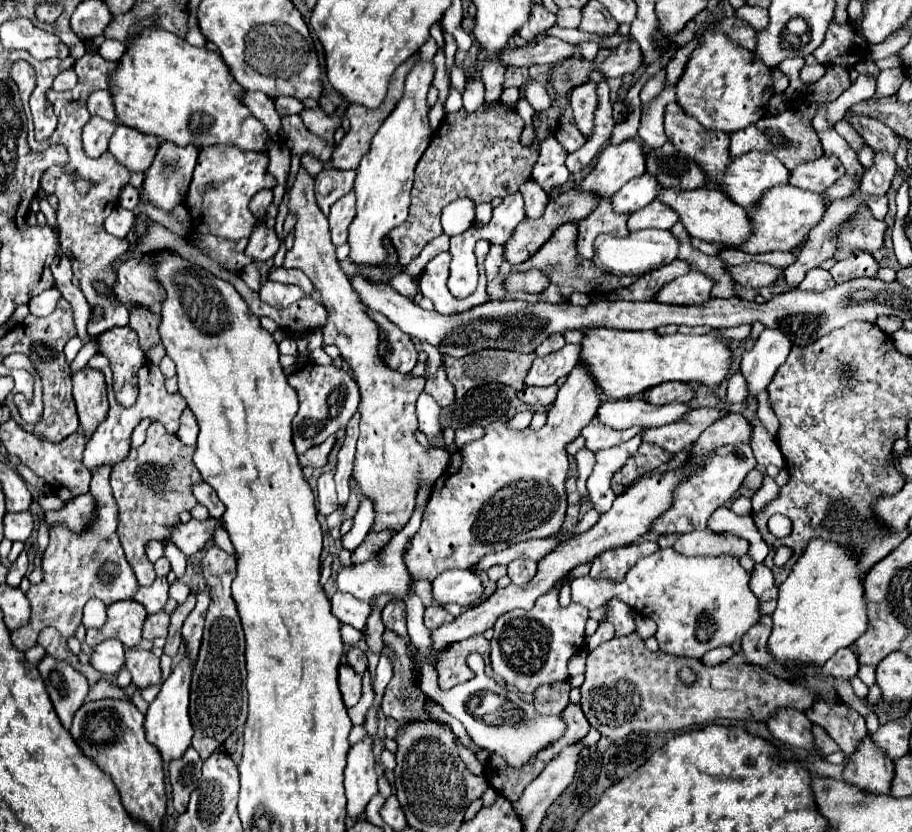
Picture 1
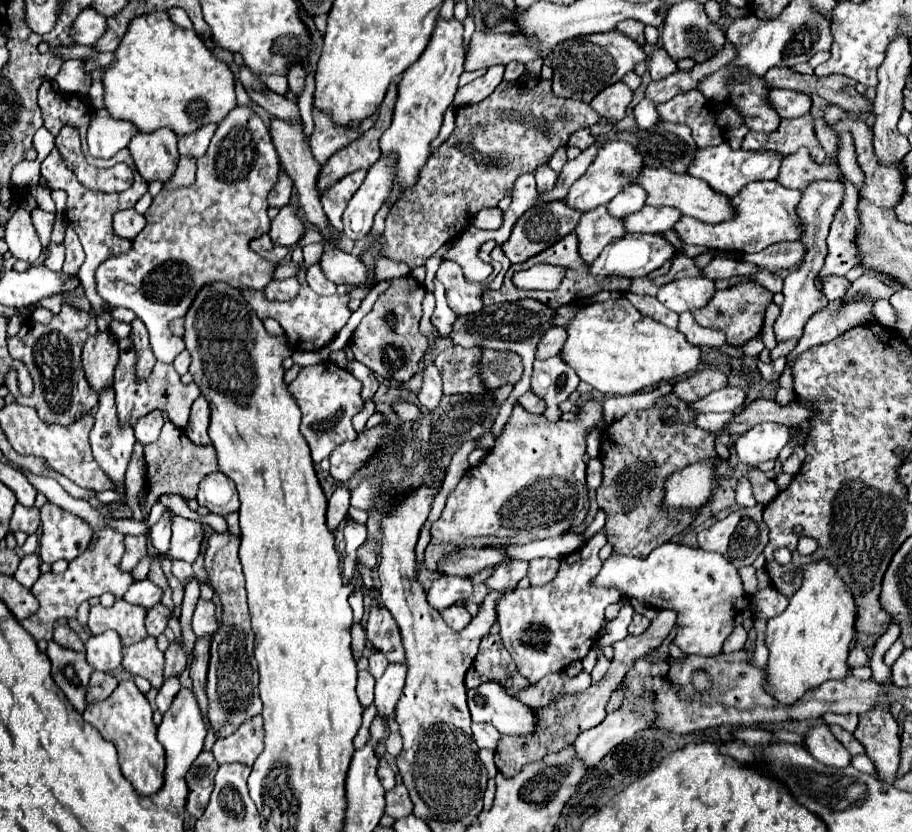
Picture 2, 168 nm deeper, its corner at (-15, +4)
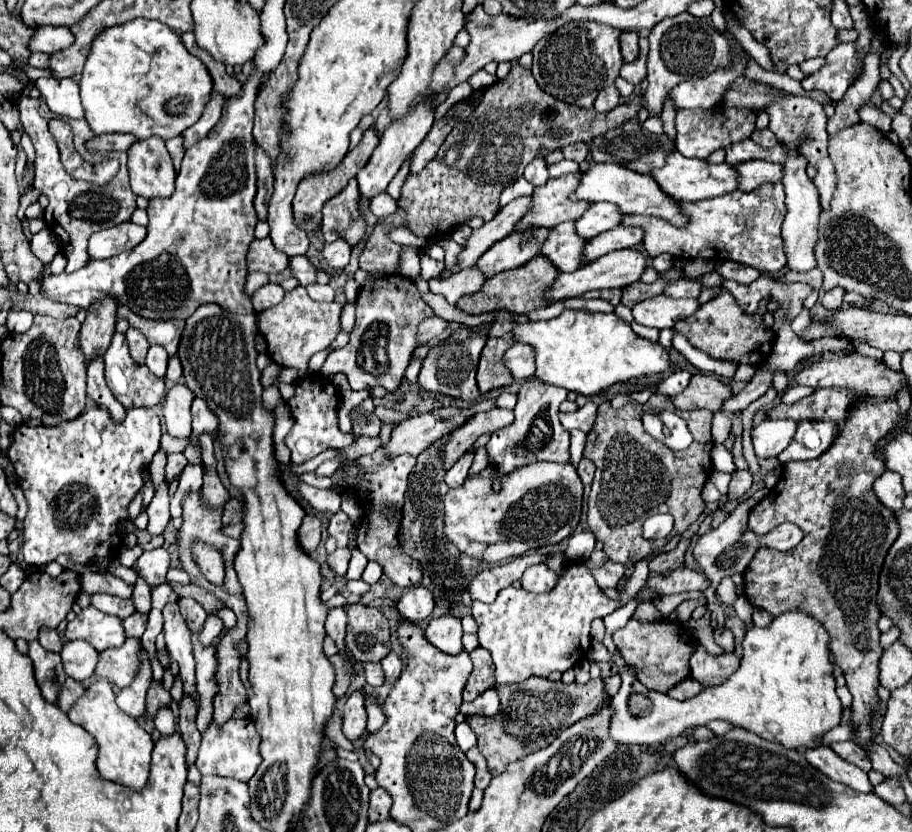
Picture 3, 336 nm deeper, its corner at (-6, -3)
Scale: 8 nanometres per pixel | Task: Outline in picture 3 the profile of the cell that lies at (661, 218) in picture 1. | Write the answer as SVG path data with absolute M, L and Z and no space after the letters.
M614 227L610 231L604 231L602 235L590 239L582 251L582 263L592 263L594 259L618 251L624 247L636 247L642 241L642 229L638 227Z

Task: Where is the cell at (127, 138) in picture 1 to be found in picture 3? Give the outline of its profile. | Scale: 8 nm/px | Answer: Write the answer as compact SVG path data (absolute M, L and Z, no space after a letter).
M150 137L128 149L130 187L146 199L164 199L174 193L176 171L162 139Z

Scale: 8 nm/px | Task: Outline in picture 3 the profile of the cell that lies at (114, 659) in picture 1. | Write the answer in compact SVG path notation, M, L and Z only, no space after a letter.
M66 641L62 647L62 667L68 677L86 681L94 675L94 667L98 663L98 651L90 647L86 641Z

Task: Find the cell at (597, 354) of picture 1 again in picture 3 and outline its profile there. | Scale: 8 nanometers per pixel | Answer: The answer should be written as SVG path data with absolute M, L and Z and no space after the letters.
M564 309L558 317L548 321L514 323L512 335L516 343L534 347L538 379L580 395L596 395L620 381L664 373L670 365L668 353L660 343L650 343L638 337L632 327L614 313Z

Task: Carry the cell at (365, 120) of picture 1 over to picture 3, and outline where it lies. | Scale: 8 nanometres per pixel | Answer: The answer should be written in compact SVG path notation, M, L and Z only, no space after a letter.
M372 127L372 129L364 131L360 143L358 143L352 151L346 153L344 161L342 161L334 171L330 171L330 173L322 173L322 175L310 175L310 179L306 177L306 179L298 185L296 197L294 197L294 201L292 201L294 221L296 221L298 229L310 233L310 231L314 231L314 229L320 227L320 223L322 223L322 207L324 207L324 203L326 203L328 199L332 199L334 195L338 195L338 193L346 187L346 183L348 183L352 177L356 177L356 173L368 163L368 159L370 159L370 155L372 155L372 151L376 149L376 145L378 145L378 135L376 135L376 129Z

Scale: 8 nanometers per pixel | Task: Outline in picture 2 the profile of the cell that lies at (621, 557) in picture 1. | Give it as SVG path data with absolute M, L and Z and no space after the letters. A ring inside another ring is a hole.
M675 394L663 396L663 402L665 404L657 402L661 408L659 412L657 406L645 412L631 412L601 432L603 440L599 458L603 462L603 482L597 488L597 504L607 514L607 540L615 554L643 558L649 556L651 550L659 544L665 544L675 534L683 532L691 524L695 512L675 514L675 522L671 522L665 512L659 514L663 482L669 474L693 462L715 458L717 454L713 446L715 436L693 426L695 414L687 408L685 402L681 402ZM669 406L679 410L679 414L675 414L673 426L665 426L665 416L661 416Z

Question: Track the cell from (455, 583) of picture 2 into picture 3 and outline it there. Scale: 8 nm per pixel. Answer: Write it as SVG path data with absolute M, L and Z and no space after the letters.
M410 587L396 603L398 615L410 623L426 619L434 609L434 597L426 587Z

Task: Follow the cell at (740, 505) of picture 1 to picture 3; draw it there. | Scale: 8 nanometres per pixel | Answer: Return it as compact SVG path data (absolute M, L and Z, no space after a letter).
M714 471L710 475L710 481L716 485L716 489L726 497L726 491L728 491L728 483L730 483L730 473L722 473L722 471Z

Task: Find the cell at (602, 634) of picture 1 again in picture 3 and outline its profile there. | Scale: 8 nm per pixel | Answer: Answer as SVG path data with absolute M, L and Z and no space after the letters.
M590 559L586 561L586 569L594 575L596 583L604 589L604 587L616 587L618 581L624 577L624 573L628 571L626 565L620 563L612 563L612 559L608 559L608 563L604 563L602 567L594 567L594 563L590 563Z

